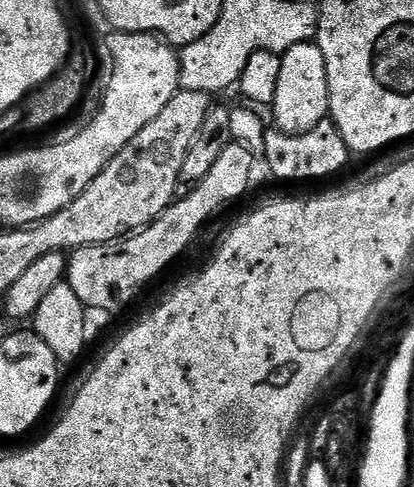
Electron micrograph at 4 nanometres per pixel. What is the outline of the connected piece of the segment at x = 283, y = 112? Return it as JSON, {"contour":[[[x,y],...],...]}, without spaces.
{"contour":[[[313,41],[299,43],[281,54],[279,91],[275,91],[271,112],[272,124],[285,133],[306,133],[329,117],[327,67],[323,63],[323,51]]]}

